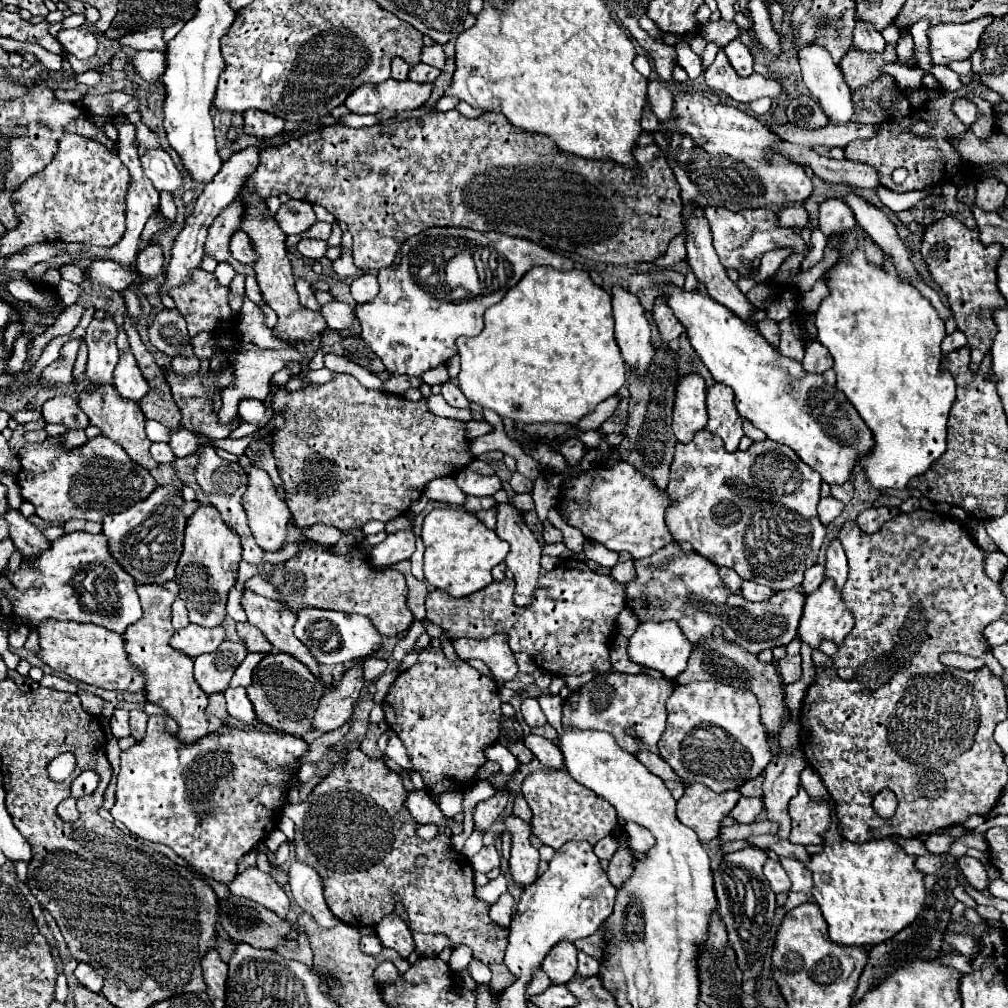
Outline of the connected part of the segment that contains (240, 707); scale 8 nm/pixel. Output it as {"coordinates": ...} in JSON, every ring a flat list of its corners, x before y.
{"coordinates":[[227,688,225,698,227,698,229,716,237,718,239,722,243,722,247,726,253,726,257,722,255,710,251,708,251,702,249,702,249,698,245,694,245,688]]}

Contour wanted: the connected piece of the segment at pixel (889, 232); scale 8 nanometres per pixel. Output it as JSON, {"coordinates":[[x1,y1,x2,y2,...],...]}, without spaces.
{"coordinates":[[849,194,845,198,845,202,853,210,857,224,873,238,873,242,881,250,891,254,891,258,893,258,893,262,897,266,899,278,903,278,903,280,919,278,919,274,915,272,915,268,913,268,913,264,909,260,907,248,903,246,901,238,897,236,895,226,891,224,891,220,879,208,875,208,873,204,869,204,867,200,863,200,863,198,855,196,855,194]]}

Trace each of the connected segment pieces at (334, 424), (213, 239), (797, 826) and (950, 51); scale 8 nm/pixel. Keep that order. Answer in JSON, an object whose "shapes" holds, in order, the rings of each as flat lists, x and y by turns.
{"shapes":[[[335,374,335,380,329,384,309,386,297,392,287,392,283,386,273,388,273,410,285,416,285,426,273,432,273,456,287,492,285,502,299,530,313,524,329,524,345,532,363,528,369,520,389,522,409,512,427,482,453,476,473,462,465,422,433,416,425,398,409,402,385,390,367,390,349,374]],[[243,192,227,206,227,210,221,210,221,214,213,220,213,224,209,226,209,236,207,236,207,244,205,244,205,252,215,256,217,262,223,262,231,256,229,252,229,240,235,232,241,230,243,224,243,214,245,214,245,206,243,206]],[[799,786,799,794,789,802,789,814,793,820,789,842,793,844,821,844,823,834,831,822,827,800,811,798,803,786]],[[993,16,977,18,965,24,929,26,929,52,933,64,949,66,953,60,967,60,979,46,983,30,993,22]]]}

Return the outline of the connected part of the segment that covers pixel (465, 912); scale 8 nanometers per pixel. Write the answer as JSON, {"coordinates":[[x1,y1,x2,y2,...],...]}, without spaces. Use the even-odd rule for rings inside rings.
{"coordinates":[[347,742,345,748,347,748,347,754,343,756,343,768,333,768,333,770,313,788,313,792,309,792,309,796,307,796,305,802,295,804,295,806,283,810,283,814,295,822,295,840,293,840,293,846,295,846,295,856,297,856,297,860,301,860,301,862,313,866,313,868,319,872,319,876,323,878,323,886,325,886,327,906,329,906,331,912,333,912,341,922,345,922,345,924,353,924,353,926,375,926,385,914,391,912,391,890,397,892,397,894,401,896,401,900,403,900,403,908,405,908,405,912,407,912,407,916,409,916,409,924,411,924,411,930,413,930,413,932,421,932,421,934,445,934,445,936,453,942,453,948,459,948,459,946,463,946,463,944,469,946,469,948,473,950,473,958,479,960,479,962,483,962,483,964,487,964,487,966,491,968,491,972,493,972,493,978,491,978,491,982,489,982,489,984,491,984,491,994,501,994,501,992,515,980,515,978,511,978,511,974,509,974,509,970,507,970,507,966,505,966,505,962,503,962,503,954,505,954,509,930,497,926,497,924,489,918,489,908,491,908,491,906,489,906,487,902,475,898,473,868,471,868,469,858,453,850,451,840,449,840,447,834,441,834,441,832,439,832,431,842,425,842,423,838,419,838,417,832,415,832,415,830,417,830,417,822,415,822,415,818,409,814,409,810,405,808,407,790,403,788,399,774,397,774,397,772,391,772,381,758,369,758,369,756,359,748,357,742],[421,854,427,856,427,864,425,864,425,866,417,866,417,864,415,864,417,856,421,856]]}

